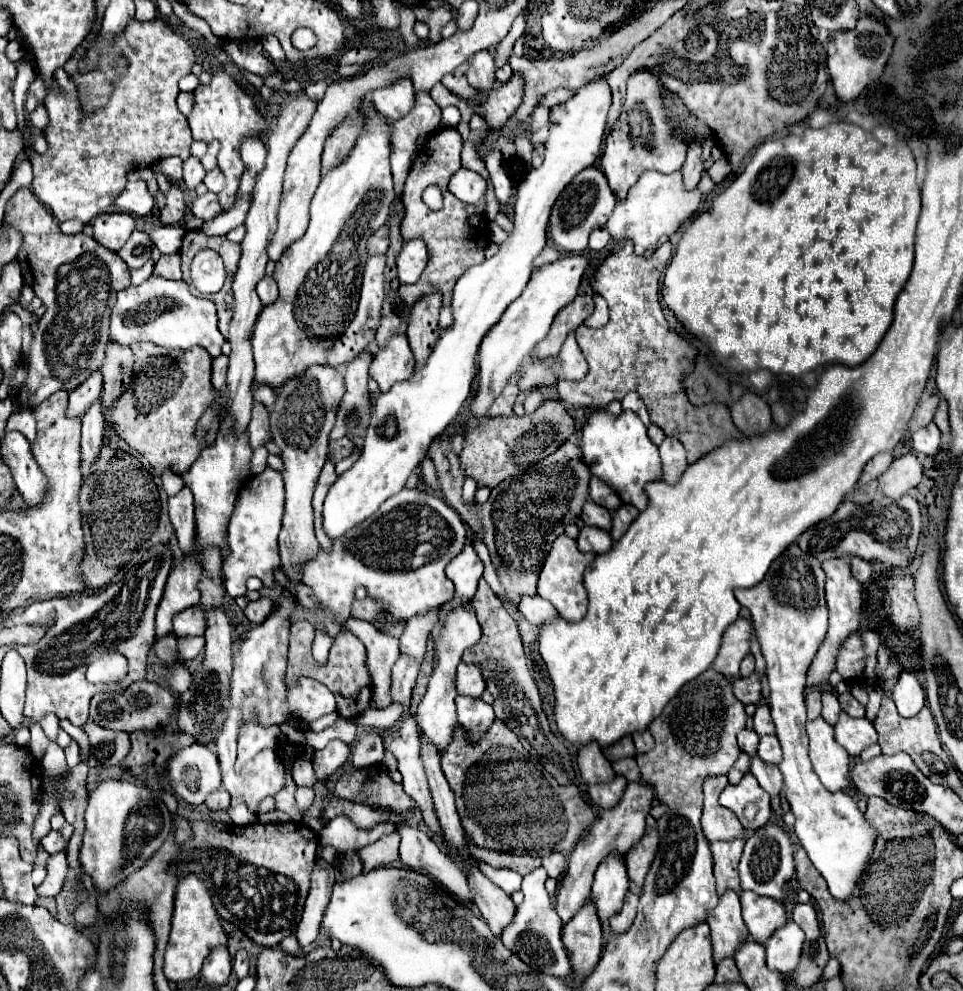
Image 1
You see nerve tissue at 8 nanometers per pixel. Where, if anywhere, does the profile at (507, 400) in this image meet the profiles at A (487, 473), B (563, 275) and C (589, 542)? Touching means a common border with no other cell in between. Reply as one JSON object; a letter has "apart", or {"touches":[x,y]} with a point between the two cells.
{"A":{"touches":[500,416]},"B":{"touches":[499,395]},"C":"apart"}

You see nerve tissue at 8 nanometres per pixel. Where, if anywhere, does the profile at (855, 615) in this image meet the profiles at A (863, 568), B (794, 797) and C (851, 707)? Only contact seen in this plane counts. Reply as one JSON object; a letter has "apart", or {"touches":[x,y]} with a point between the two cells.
{"A":{"touches":[852,573]},"B":{"touches":[827,622]},"C":"apart"}

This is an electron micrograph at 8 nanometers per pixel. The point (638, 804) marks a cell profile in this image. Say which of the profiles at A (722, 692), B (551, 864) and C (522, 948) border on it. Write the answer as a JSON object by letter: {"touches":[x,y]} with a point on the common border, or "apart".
{"A":{"touches":[650,787]},"B":{"touches":[565,867]},"C":{"touches":[556,912]}}

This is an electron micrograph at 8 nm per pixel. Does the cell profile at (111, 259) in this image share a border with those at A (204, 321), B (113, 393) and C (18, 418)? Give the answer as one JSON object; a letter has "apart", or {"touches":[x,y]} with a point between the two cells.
{"A":{"touches":[111,310]},"B":{"touches":[104,355]},"C":{"touches":[27,406]}}

